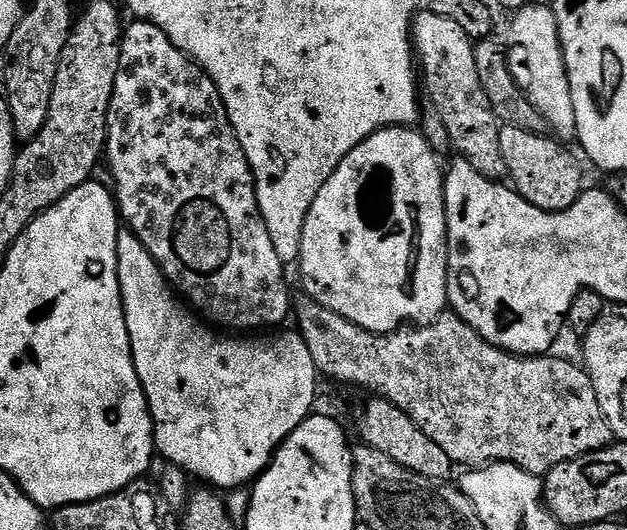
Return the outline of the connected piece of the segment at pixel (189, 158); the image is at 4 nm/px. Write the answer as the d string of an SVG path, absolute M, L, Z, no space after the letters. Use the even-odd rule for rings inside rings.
M135 19L133 23L134 24L127 23L122 33L122 45L120 46L120 66L116 70L116 86L110 95L110 109L108 110L108 122L106 123L106 143L104 149L104 160L107 160L107 162L110 163L110 176L112 179L114 179L114 184L112 183L112 191L114 193L115 201L118 205L118 215L120 217L121 223L125 225L129 231L134 232L136 234L136 238L140 238L140 242L144 242L144 250L148 250L148 254L152 254L152 258L158 263L160 270L164 273L164 275L166 275L166 278L170 281L171 285L173 285L173 287L177 289L177 291L181 293L183 297L185 297L185 299L188 301L189 307L193 309L195 313L201 314L203 317L205 317L205 319L209 321L211 325L217 326L222 330L277 329L279 326L282 326L277 326L277 324L284 323L286 320L286 315L288 315L289 312L291 315L292 312L292 300L290 304L290 296L288 293L286 293L286 276L284 273L282 273L284 261L280 258L280 254L276 254L276 246L272 246L272 238L268 234L268 226L260 214L260 206L258 205L258 199L256 198L256 190L254 189L254 172L250 169L248 158L244 154L244 150L240 146L240 142L232 130L232 122L228 118L228 110L224 106L224 102L220 98L220 94L216 90L216 86L212 82L212 78L206 72L203 72L202 67L200 67L199 64L195 64L185 52L181 52L181 50L167 38L167 36L164 34L164 30L160 30L155 26L155 24L150 24L147 22L147 20Z

